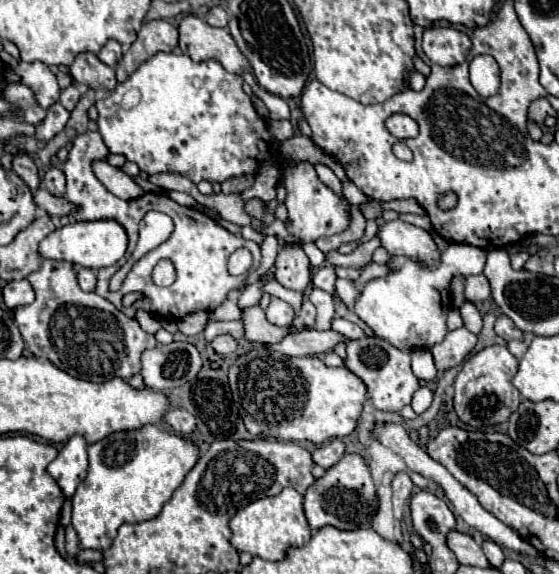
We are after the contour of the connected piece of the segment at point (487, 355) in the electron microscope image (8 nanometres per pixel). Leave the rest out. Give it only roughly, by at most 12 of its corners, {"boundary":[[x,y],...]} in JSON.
{"boundary":[[506,346],[470,356],[454,380],[454,412],[474,430],[520,404]]}

